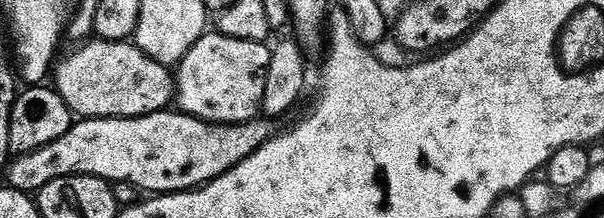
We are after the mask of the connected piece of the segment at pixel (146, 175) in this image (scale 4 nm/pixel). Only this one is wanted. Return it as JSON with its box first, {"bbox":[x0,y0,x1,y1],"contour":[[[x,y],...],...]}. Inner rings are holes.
{"bbox":[42,111,276,195],"contour":[[[161,111],[145,117],[86,117],[73,123],[62,139],[54,139],[54,143],[42,147],[42,181],[54,183],[54,179],[63,177],[97,177],[109,183],[125,181],[136,189],[145,189],[148,195],[187,193],[242,163],[242,159],[276,136],[276,125],[272,119],[247,121],[245,125],[211,125],[179,111]]]}

